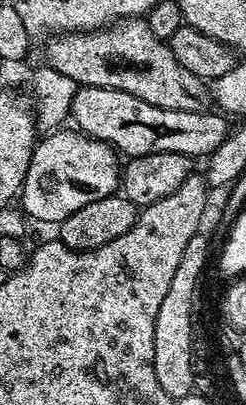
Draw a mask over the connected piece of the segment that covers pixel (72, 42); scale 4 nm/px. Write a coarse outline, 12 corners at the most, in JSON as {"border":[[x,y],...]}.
{"border":[[145,18],[63,31],[45,62],[78,87],[201,111],[207,80]]}

